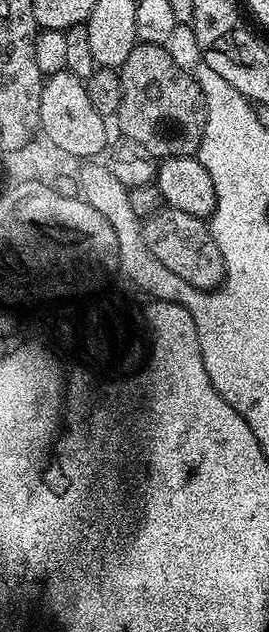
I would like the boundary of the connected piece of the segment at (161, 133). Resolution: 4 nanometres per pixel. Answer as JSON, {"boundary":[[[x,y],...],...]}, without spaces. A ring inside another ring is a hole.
{"boundary":[[[138,44],[130,56],[126,56],[126,64],[118,67],[122,80],[122,104],[118,111],[120,131],[123,137],[138,140],[157,160],[193,157],[199,151],[204,135],[204,125],[208,115],[208,106],[204,103],[204,87],[196,82],[195,73],[178,68],[174,60],[170,60],[168,51],[154,44]]]}

